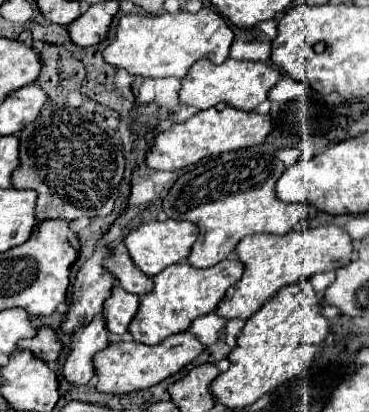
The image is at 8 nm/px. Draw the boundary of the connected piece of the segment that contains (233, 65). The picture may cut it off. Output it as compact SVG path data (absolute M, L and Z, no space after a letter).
M198 60L194 68L182 78L180 86L180 102L186 106L194 106L200 110L212 108L220 102L236 108L236 110L254 110L260 102L266 100L268 92L276 82L282 78L278 70L274 70L270 64L260 62L248 62L248 60L224 60L222 64L212 64L210 60Z

